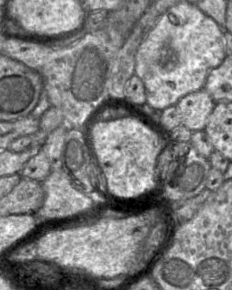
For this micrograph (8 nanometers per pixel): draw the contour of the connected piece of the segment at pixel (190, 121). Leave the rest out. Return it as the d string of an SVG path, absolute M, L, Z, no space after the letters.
M203 88L182 97L176 104L182 125L191 131L204 130L216 101Z

